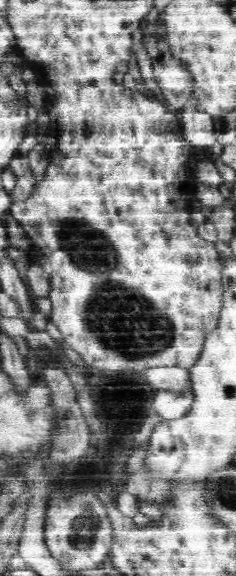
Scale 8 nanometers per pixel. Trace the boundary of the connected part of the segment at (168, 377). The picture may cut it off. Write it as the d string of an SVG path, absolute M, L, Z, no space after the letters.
M180 366L147 367L142 370L145 378L160 390L174 395L184 395L192 390L192 376L188 368Z

